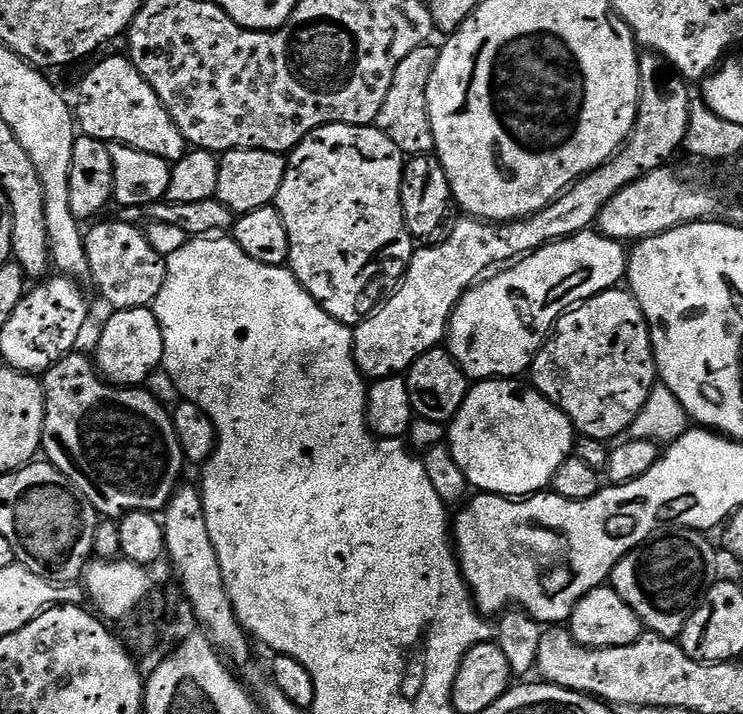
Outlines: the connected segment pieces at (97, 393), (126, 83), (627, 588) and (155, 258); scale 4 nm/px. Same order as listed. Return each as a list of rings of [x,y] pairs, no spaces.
[[[81,354],[62,357],[53,368],[49,368],[43,373],[42,383],[44,385],[44,439],[42,441],[42,452],[47,463],[54,465],[70,483],[77,488],[80,495],[85,496],[90,502],[92,509],[104,518],[119,518],[128,512],[155,512],[163,513],[165,506],[170,502],[170,498],[175,494],[177,488],[182,483],[186,461],[182,454],[182,446],[178,442],[178,434],[174,430],[171,411],[163,408],[150,393],[144,392],[143,387],[121,388],[115,384],[105,382],[100,373],[96,371],[96,365],[91,359],[88,360]]]
[[[120,56],[106,57],[85,74],[76,104],[74,100],[74,120],[79,131],[90,138],[125,144],[169,162],[181,160],[186,151],[184,136],[150,82],[138,74],[131,60]]]
[[[672,526],[662,532],[620,559],[610,577],[610,587],[620,595],[622,602],[626,602],[626,606],[630,606],[630,610],[634,610],[647,631],[667,640],[676,640],[684,633],[686,622],[693,612],[700,607],[702,594],[708,592],[717,581],[715,566],[718,548],[708,541],[709,537],[705,533],[695,532],[692,528]]]
[[[113,218],[105,224],[96,222],[87,229],[84,245],[88,259],[88,276],[104,295],[109,309],[147,308],[158,298],[162,282],[166,278],[166,260],[150,246],[143,227],[127,224],[125,220]]]

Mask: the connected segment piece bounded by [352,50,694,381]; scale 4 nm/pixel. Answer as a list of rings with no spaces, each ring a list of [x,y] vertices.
[[[651,50],[641,55],[638,74],[640,101],[636,111],[636,125],[632,127],[623,148],[602,167],[587,172],[557,200],[532,216],[507,222],[457,219],[446,239],[438,244],[417,247],[413,251],[408,270],[399,281],[400,289],[397,292],[395,289],[371,316],[355,325],[352,349],[358,370],[363,376],[373,381],[407,373],[418,357],[432,348],[441,347],[448,334],[452,311],[456,309],[457,302],[472,289],[473,284],[487,277],[497,266],[515,262],[555,240],[565,240],[579,232],[589,231],[599,221],[606,202],[610,202],[618,190],[665,167],[671,161],[668,159],[684,148],[694,99],[693,93],[688,93],[689,81],[680,75],[665,56],[658,56]]]

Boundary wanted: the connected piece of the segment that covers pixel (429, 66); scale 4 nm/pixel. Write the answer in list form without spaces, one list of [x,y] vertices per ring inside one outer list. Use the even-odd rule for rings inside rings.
[[[429,42],[411,54],[402,58],[398,70],[394,70],[394,82],[390,82],[390,91],[386,94],[386,102],[382,102],[382,110],[378,110],[375,127],[398,146],[405,157],[427,156],[435,153],[434,130],[430,126],[430,110],[428,109],[428,87],[430,74],[434,74],[434,66],[438,66],[440,48]]]

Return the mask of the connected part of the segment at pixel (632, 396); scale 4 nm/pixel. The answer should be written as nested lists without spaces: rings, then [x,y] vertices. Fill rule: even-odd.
[[[620,286],[608,288],[565,312],[532,360],[530,383],[551,404],[567,414],[573,429],[580,436],[605,442],[623,437],[634,418],[638,418],[642,406],[646,406],[650,390],[658,383],[656,355],[652,353],[652,332],[648,329],[648,320],[631,292]]]

